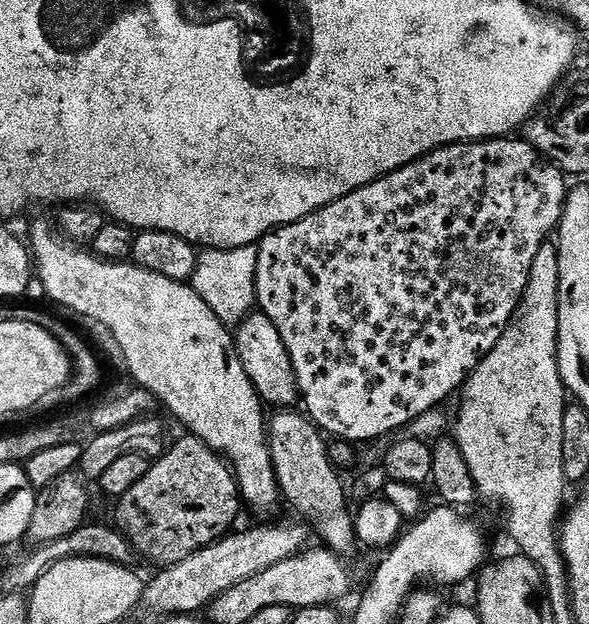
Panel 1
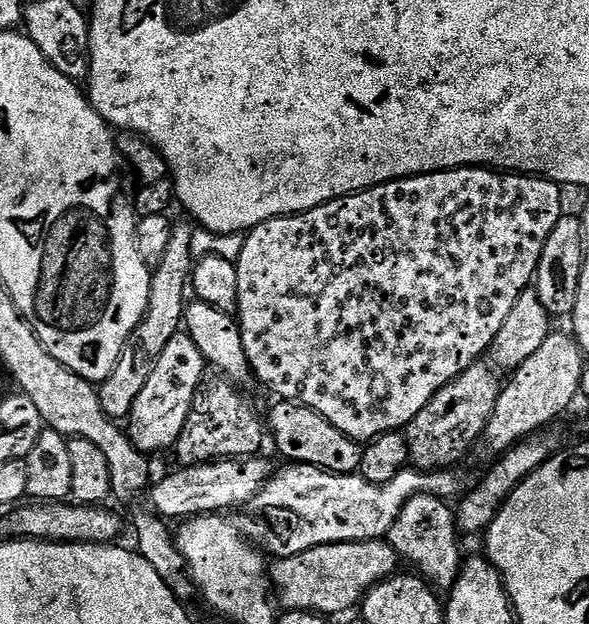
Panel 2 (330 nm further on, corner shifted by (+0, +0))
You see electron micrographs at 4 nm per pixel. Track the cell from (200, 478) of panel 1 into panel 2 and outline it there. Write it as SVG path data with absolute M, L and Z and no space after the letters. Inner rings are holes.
M219 374L209 375L198 386L190 406L190 418L177 442L174 455L181 465L209 464L212 460L226 460L233 456L254 456L261 451L266 438L266 424L256 408L243 396L241 389Z

